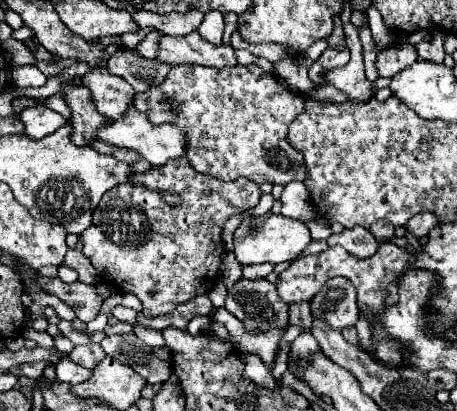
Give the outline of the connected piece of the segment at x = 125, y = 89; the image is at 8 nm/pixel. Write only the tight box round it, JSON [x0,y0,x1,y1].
[82,70,136,120]

